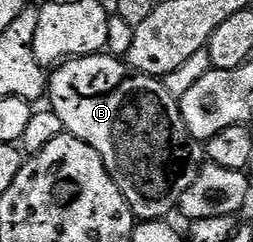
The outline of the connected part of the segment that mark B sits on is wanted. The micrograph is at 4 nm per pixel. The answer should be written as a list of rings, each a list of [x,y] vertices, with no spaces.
[[[109,53],[85,55],[59,63],[49,72],[49,99],[49,110],[60,117],[63,132],[92,145],[92,149],[100,153],[112,181],[116,181],[120,193],[124,193],[135,220],[165,220],[169,211],[177,208],[188,185],[196,181],[204,162],[203,144],[188,133],[179,100],[168,93],[161,78],[140,73]]]

